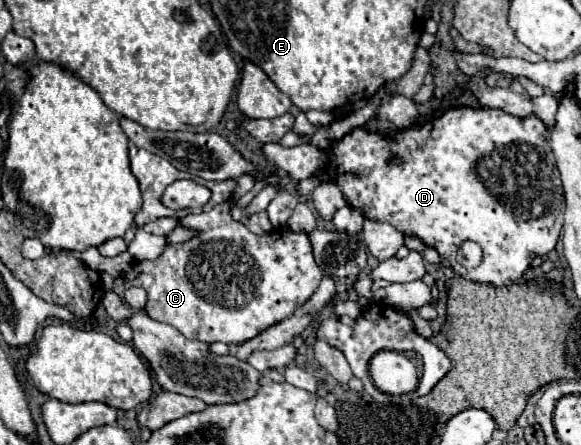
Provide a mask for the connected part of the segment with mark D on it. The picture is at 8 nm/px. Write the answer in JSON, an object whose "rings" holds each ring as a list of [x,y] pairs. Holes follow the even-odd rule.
{"rings":[[[454,106],[454,108],[446,108],[442,116],[438,118],[430,118],[424,122],[414,122],[408,128],[398,130],[392,136],[380,134],[380,132],[370,132],[366,128],[354,128],[348,134],[344,134],[344,138],[340,138],[338,142],[334,142],[330,148],[326,148],[326,166],[318,168],[314,172],[314,176],[320,182],[334,182],[342,192],[346,202],[360,210],[364,218],[368,220],[378,220],[378,222],[388,222],[394,228],[398,228],[402,234],[406,236],[418,236],[426,246],[436,248],[440,256],[448,258],[452,262],[452,268],[466,280],[472,282],[484,282],[484,284],[492,284],[492,286],[508,286],[516,280],[520,280],[520,276],[530,268],[530,256],[548,256],[550,250],[554,250],[558,236],[560,236],[560,228],[562,228],[562,214],[564,214],[564,192],[562,192],[562,182],[560,182],[560,172],[556,172],[556,160],[552,154],[552,148],[548,144],[546,138],[546,126],[538,116],[512,116],[500,108],[470,108],[470,106]],[[472,240],[476,244],[480,244],[484,256],[482,256],[482,264],[466,270],[464,266],[458,264],[456,260],[456,250],[462,242]]]}

